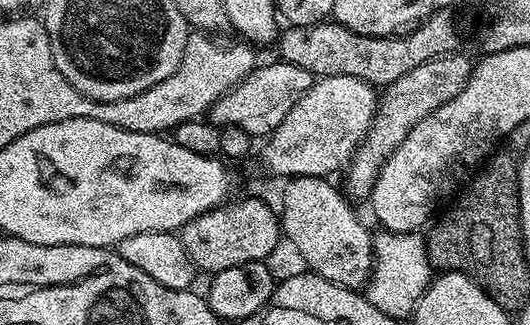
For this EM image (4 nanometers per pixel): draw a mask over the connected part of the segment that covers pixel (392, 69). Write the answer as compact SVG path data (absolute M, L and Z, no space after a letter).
M333 20L316 25L289 25L281 31L279 44L279 57L283 61L296 64L310 74L317 77L356 76L378 88L394 83L405 73L428 62L426 58L406 58L406 40L402 34L392 37L360 36Z

